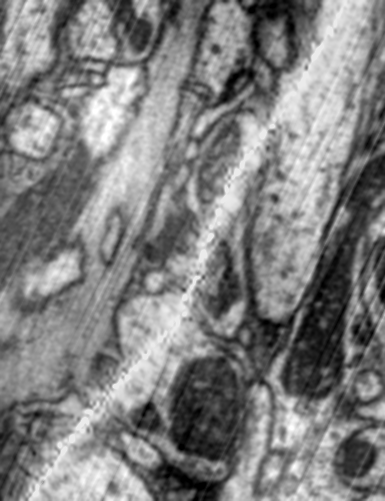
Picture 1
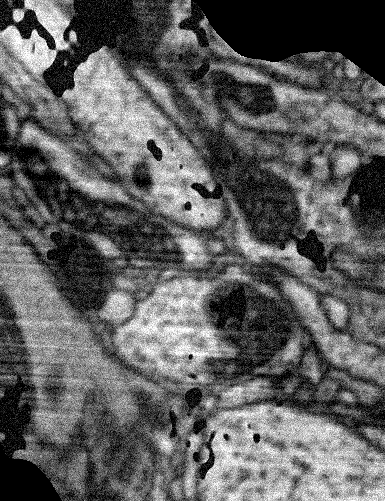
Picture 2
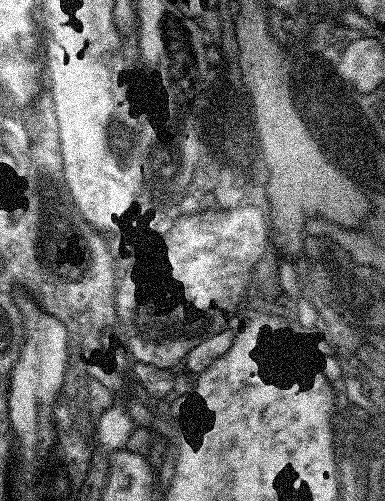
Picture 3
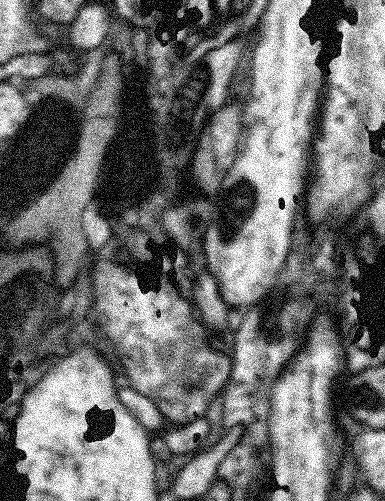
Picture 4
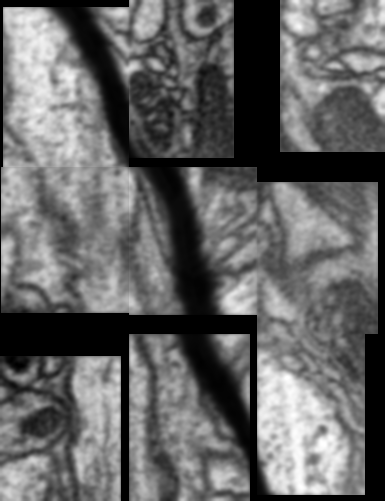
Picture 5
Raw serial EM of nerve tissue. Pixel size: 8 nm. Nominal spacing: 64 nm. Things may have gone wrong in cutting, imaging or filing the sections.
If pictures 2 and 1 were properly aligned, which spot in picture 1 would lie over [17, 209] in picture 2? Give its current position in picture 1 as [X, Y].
[182, 141]

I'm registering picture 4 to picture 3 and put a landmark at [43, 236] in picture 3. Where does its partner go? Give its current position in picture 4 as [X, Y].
[306, 303]

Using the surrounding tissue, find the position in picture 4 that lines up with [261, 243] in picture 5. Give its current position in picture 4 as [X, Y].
[101, 211]

